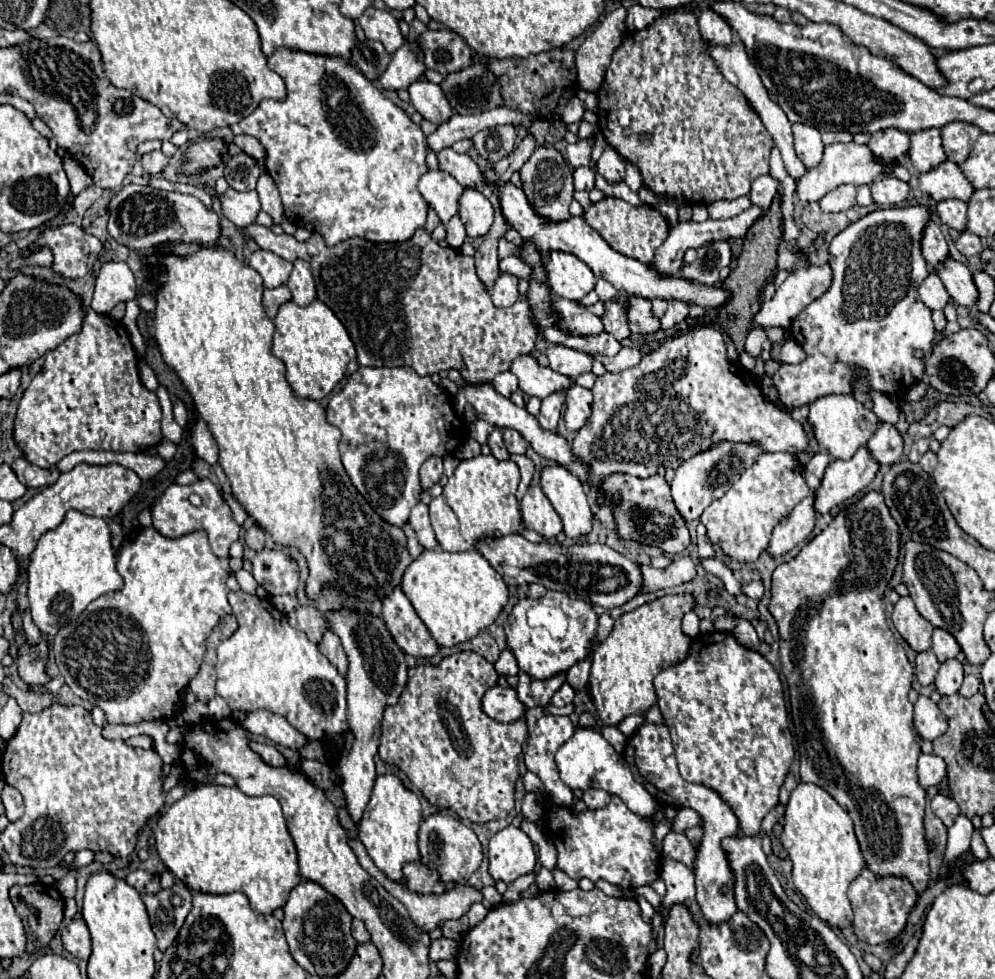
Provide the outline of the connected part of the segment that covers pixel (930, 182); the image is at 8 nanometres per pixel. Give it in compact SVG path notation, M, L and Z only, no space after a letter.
M950 160L942 162L936 170L922 174L918 180L920 190L932 196L936 202L952 198L968 202L974 192L974 186L968 182L968 178L964 178L960 166Z

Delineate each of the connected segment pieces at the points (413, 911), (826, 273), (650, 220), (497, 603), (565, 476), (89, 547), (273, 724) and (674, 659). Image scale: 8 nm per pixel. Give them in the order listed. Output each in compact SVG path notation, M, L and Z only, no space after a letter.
M350 838L348 844L350 844L350 848L354 850L354 854L356 854L358 862L362 864L362 868L364 868L370 876L374 876L392 896L396 896L396 898L406 906L406 910L410 912L414 924L416 924L418 928L424 928L424 932L432 932L440 922L456 920L456 918L464 916L464 914L470 910L470 906L472 906L474 902L482 902L482 892L480 892L480 888L468 886L468 884L456 884L454 888L444 890L442 894L418 894L418 892L412 892L412 890L408 890L406 886L400 886L400 884L396 884L396 882L390 882L390 880L374 866L372 858L366 854L366 848L364 848L364 844L362 844L358 838Z
M822 264L822 266L808 266L808 268L798 268L796 272L792 272L784 282L782 286L776 290L776 294L766 300L760 308L760 312L754 316L752 320L752 326L756 328L782 328L782 330L788 330L792 320L812 302L816 300L816 296L824 294L824 288L828 288L830 284L830 276L832 276L832 270L828 268L828 264Z
M602 198L600 202L592 204L586 212L584 212L584 220L596 230L600 232L600 236L620 254L628 256L628 258L636 258L644 264L650 264L654 260L656 250L660 248L660 244L668 238L668 230L670 224L666 222L666 218L648 204L642 206L632 206L620 198Z
M474 548L466 552L424 550L406 568L400 586L434 640L444 648L474 638L496 620L508 602L508 588L502 576Z
M548 466L542 472L540 486L562 518L564 534L568 538L580 538L592 530L592 512L582 482L574 474L564 466Z
M68 510L62 524L38 540L28 564L28 600L32 620L40 632L52 638L64 624L72 622L84 608L102 594L116 592L124 586L116 572L116 556L110 544L110 530L104 518L86 516Z
M254 710L246 714L242 726L254 736L264 736L274 744L292 750L300 750L308 742L308 738L302 732L298 732L284 716L268 710Z
M668 594L614 620L610 636L592 654L592 670L588 680L589 695L596 706L598 718L604 724L618 726L626 716L646 714L648 708L656 704L652 680L660 670L678 664L688 654L690 638L682 632L680 624L684 612L695 605L692 595Z

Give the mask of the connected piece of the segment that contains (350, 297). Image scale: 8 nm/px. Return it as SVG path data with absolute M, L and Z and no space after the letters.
M250 224L250 226L244 230L244 234L246 234L248 238L254 238L260 248L272 250L274 254L282 256L284 260L290 260L290 256L292 256L292 260L302 258L302 256L312 256L310 266L312 266L312 274L314 274L314 280L316 280L318 300L322 300L322 302L338 316L338 320L346 326L346 330L348 330L348 334L350 334L350 338L352 338L352 342L354 342L354 346L356 346L356 354L358 354L356 360L358 360L360 366L404 366L404 364L406 364L406 366L414 368L420 376L432 374L432 372L436 372L436 370L456 368L456 370L462 372L462 376L464 376L466 382L492 382L498 372L510 370L512 362L514 362L518 356L530 354L530 350L534 348L534 342L536 342L536 338L538 338L538 328L536 328L536 324L532 322L530 308L528 308L528 302L526 302L524 298L520 298L520 300L518 300L514 306L510 306L510 308L496 308L496 306L492 304L492 298L490 298L490 294L486 292L484 284L480 284L480 280L478 280L478 276L476 276L472 256L464 256L464 254L460 254L460 250L454 250L454 248L450 248L450 246L442 248L438 242L434 242L434 240L430 238L430 234L428 234L424 228L418 228L416 234L414 234L410 240L400 242L400 244L376 244L376 242L362 240L362 238L350 238L350 240L344 240L344 242L336 244L334 248L328 248L328 246L322 242L320 234L314 232L306 242L302 242L302 246L300 246L302 250L298 250L298 246L296 246L298 242L294 242L294 236L288 236L288 234L276 236L276 234L274 234L270 228L266 228L266 226Z

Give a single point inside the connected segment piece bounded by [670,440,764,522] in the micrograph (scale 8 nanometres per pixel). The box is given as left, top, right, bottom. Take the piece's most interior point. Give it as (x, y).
(706, 476)

